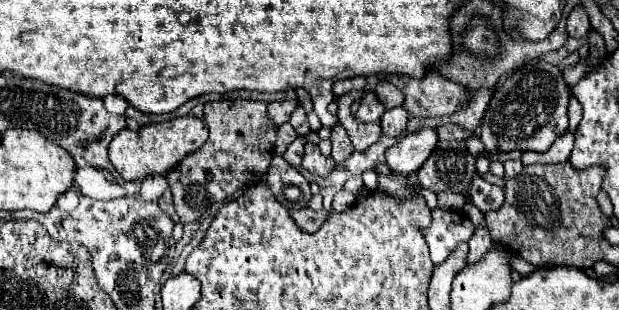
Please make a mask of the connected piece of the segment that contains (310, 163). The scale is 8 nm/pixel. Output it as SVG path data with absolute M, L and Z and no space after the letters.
M307 142L305 146L305 156L303 156L303 164L301 164L307 172L315 174L315 176L327 176L331 172L331 168L335 168L335 162L331 156L323 156L319 152L319 146Z

